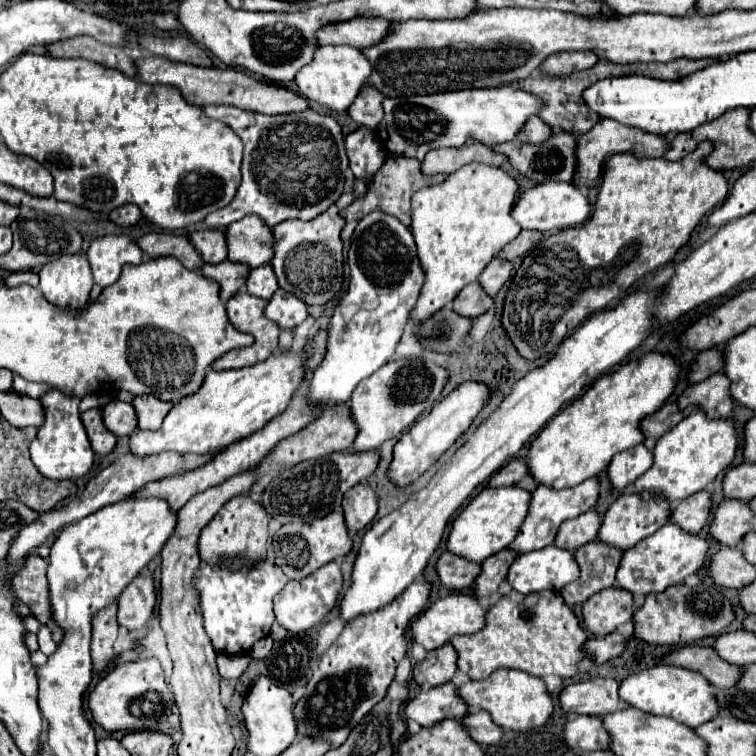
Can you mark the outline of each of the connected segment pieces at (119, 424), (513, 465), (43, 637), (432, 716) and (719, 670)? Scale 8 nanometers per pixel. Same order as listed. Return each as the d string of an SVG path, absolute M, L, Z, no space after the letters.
M121 400L109 402L101 408L101 412L105 426L117 436L127 436L137 428L137 416L129 402L121 402Z
M525 458L511 460L501 470L497 470L497 474L493 474L493 478L489 480L489 486L495 486L495 488L497 486L509 486L509 484L521 486L521 488L525 488L529 492L533 492L539 486L539 482L529 474Z
M41 628L41 632L37 634L37 638L39 638L39 650L43 652L43 654L53 654L53 650L57 648L57 644L53 642L53 638L51 638L51 630L49 628Z
M453 682L425 688L405 706L405 716L417 720L421 726L433 726L445 718L463 720L469 714L465 700L457 694Z
M683 646L665 656L665 662L673 662L673 666L689 666L689 670L699 670L719 690L735 686L743 676L741 666L725 662L709 646Z

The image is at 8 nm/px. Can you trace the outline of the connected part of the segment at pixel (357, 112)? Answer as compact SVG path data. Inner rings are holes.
M365 86L365 90L361 90L361 94L353 102L353 106L349 106L347 112L359 126L367 126L375 130L383 120L381 102L383 102L383 94L371 86Z

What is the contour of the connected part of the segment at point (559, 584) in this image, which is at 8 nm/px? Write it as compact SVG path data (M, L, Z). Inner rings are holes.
M553 544L541 550L519 554L507 574L513 590L525 596L537 590L561 590L577 578L579 566L573 552Z

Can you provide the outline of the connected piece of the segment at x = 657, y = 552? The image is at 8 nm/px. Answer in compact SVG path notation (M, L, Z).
M669 522L655 534L643 538L633 548L625 550L617 570L617 584L633 594L645 594L645 596L681 584L687 576L699 572L705 566L709 546L711 546L709 538L685 532L681 526Z

